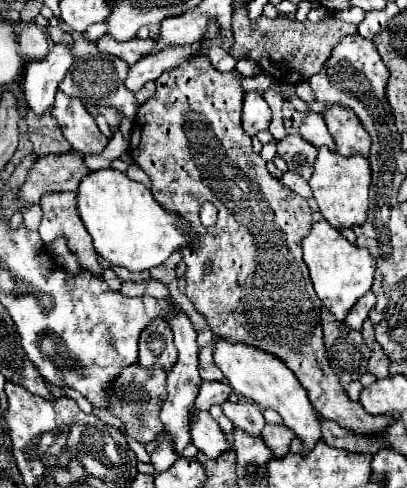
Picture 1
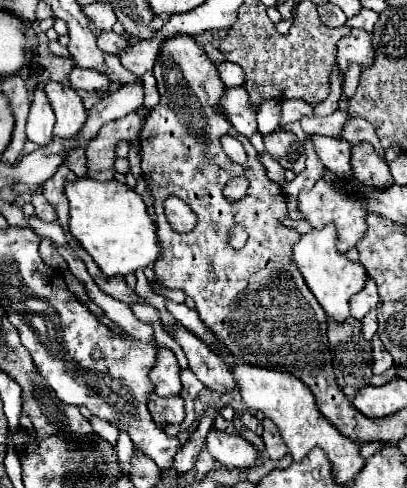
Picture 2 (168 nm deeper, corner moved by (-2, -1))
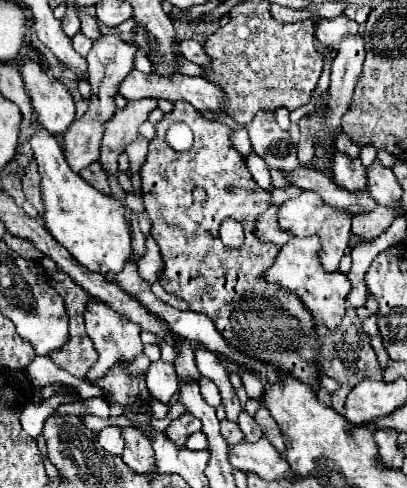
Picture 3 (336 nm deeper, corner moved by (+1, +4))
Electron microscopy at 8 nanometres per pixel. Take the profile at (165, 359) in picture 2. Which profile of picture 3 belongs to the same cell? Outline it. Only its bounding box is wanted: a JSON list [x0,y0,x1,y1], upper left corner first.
[145,360,179,404]

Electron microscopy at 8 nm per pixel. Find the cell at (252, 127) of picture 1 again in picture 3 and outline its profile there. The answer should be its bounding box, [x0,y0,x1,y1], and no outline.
[119,70,223,112]

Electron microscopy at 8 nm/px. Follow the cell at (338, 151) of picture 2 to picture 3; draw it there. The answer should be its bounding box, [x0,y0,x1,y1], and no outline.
[333,152,367,194]

